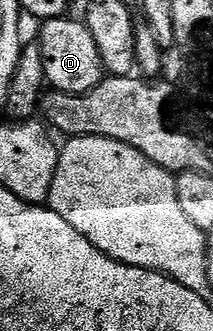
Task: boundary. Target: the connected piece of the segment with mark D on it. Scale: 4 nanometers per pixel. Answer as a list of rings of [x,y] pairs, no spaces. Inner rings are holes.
[[[68,16],[48,18],[39,25],[40,53],[42,54],[42,70],[45,81],[55,91],[65,92],[71,96],[82,96],[94,90],[101,80],[105,79],[104,63],[98,54],[98,46],[94,46],[94,37],[84,25],[83,19],[72,20]]]

